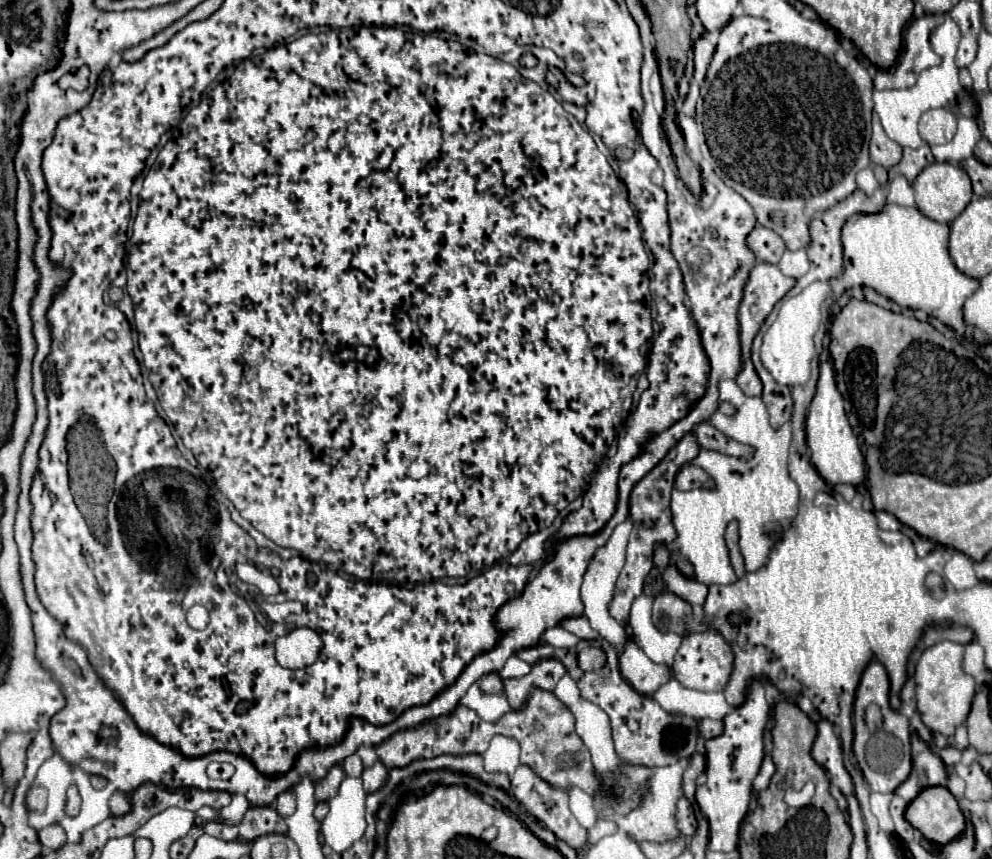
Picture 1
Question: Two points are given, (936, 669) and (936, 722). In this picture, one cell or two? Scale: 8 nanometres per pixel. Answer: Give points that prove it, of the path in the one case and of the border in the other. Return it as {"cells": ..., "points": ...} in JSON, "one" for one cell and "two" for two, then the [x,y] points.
{"cells":"one","points":[[938,696]]}

